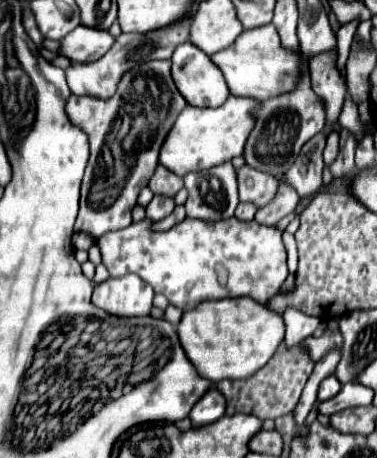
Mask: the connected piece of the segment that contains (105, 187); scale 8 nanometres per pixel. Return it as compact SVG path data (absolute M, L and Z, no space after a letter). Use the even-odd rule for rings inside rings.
M154 60L128 70L126 76L118 84L118 92L108 100L98 100L90 96L70 96L66 104L66 112L74 124L78 124L90 136L90 160L86 166L86 174L82 180L82 194L80 194L80 212L76 218L76 230L88 232L94 238L110 230L122 230L132 222L132 208L136 206L140 190L148 184L154 168L158 166L158 152L164 144L164 100L174 100L174 122L178 114L186 108L184 96L178 94L176 84L170 74L170 60Z

